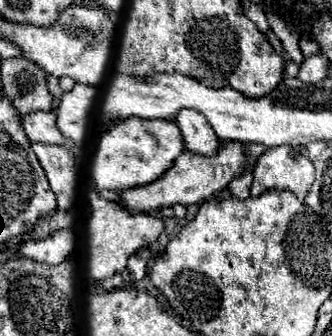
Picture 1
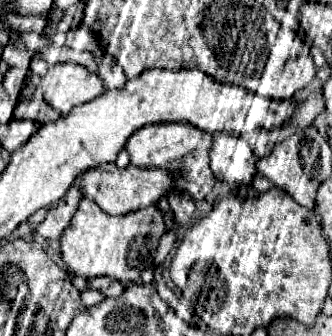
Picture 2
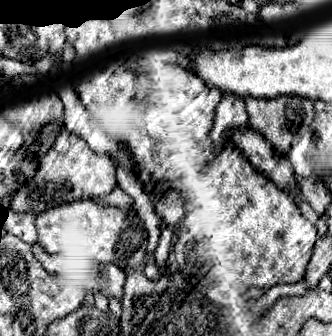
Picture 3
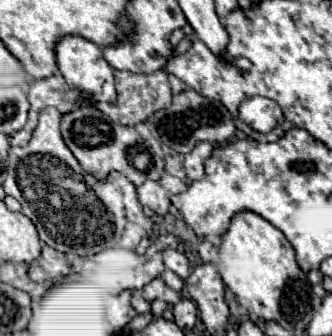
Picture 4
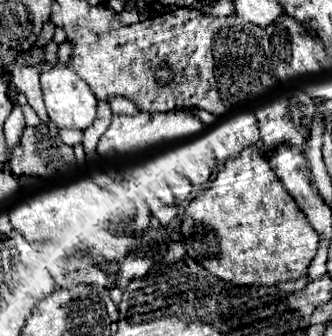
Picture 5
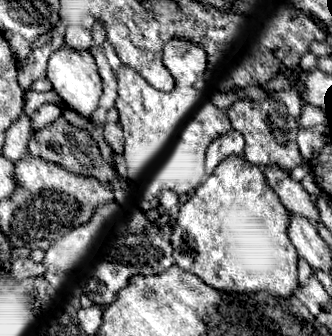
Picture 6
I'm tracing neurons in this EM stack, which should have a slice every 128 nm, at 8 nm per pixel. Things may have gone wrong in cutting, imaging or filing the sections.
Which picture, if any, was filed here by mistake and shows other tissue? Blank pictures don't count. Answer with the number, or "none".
4

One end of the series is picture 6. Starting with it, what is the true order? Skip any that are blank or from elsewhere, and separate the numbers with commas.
6, 5, 3, 2, 1

